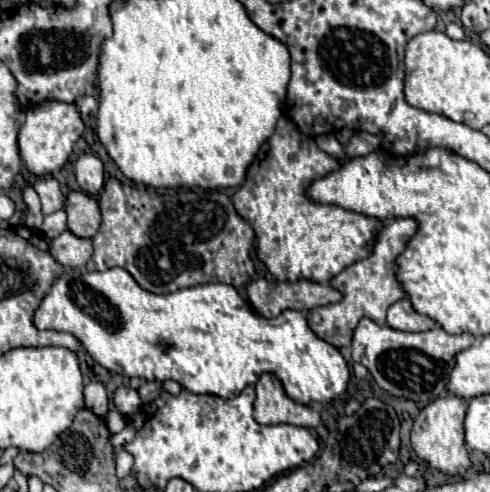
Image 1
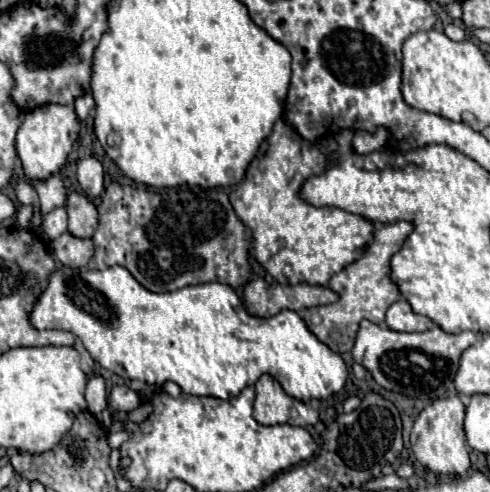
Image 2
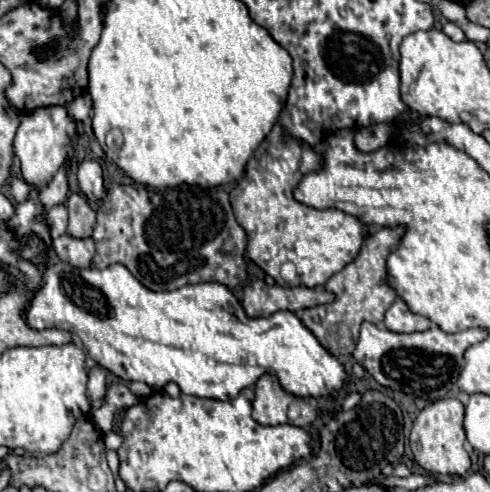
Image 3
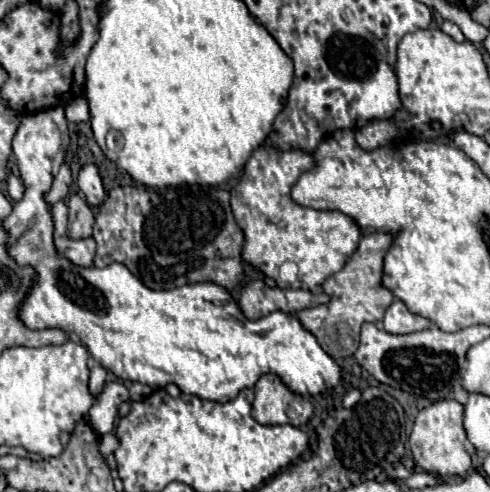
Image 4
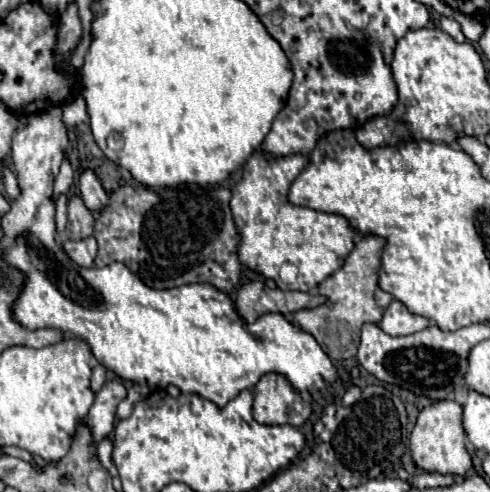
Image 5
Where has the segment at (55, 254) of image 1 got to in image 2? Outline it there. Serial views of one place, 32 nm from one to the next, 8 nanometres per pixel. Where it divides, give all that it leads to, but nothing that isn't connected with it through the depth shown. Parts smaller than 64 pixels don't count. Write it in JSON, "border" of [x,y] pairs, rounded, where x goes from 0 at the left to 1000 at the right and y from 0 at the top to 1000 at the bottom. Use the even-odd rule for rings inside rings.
{"border":[[[131,472],[114,488],[106,488],[102,508],[131,541],[143,541],[143,545],[176,545],[184,524],[192,520],[188,488],[155,484],[143,472]]]}

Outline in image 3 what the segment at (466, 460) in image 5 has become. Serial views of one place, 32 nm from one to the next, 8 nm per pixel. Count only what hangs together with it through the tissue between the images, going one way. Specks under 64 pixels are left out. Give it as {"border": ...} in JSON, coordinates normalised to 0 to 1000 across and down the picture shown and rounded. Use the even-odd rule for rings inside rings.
{"border":[[[935,809],[890,813],[853,841],[837,882],[837,911],[849,939],[865,955],[882,963],[931,963],[931,967],[947,967],[959,955],[959,927],[947,911],[951,882],[943,870],[943,854],[947,854],[947,821]]]}

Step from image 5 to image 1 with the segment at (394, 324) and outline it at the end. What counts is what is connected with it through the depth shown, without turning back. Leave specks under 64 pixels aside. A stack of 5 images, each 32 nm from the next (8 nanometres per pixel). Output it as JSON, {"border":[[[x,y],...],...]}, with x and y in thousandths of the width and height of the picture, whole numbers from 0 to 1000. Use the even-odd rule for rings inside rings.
{"border":[[[824,606],[796,622],[792,663],[808,667],[808,671],[824,671],[824,675],[865,675],[865,671],[882,671],[890,663],[890,654],[873,642],[853,638],[841,626],[841,614],[833,606]]]}

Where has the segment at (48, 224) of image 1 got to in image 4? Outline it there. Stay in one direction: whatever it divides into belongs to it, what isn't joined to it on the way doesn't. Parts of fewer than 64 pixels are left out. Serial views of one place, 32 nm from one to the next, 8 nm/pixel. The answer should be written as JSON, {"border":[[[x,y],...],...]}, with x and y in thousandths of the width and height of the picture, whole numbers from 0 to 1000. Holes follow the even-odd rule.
{"border":[[[118,411],[106,419],[106,451],[110,451],[110,484],[135,476],[139,455],[139,423],[131,411]]]}

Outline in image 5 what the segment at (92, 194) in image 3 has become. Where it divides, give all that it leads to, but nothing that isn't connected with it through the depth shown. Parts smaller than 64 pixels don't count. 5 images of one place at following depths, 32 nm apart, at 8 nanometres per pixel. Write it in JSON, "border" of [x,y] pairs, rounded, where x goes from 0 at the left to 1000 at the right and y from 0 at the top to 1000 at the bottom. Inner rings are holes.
{"border":[[[176,341],[176,346],[163,354],[163,390],[167,390],[171,415],[176,415],[184,427],[192,427],[192,431],[208,427],[208,423],[216,419],[216,411],[220,411],[220,394],[212,390],[212,382],[208,382],[196,350],[184,346],[184,341]]]}

